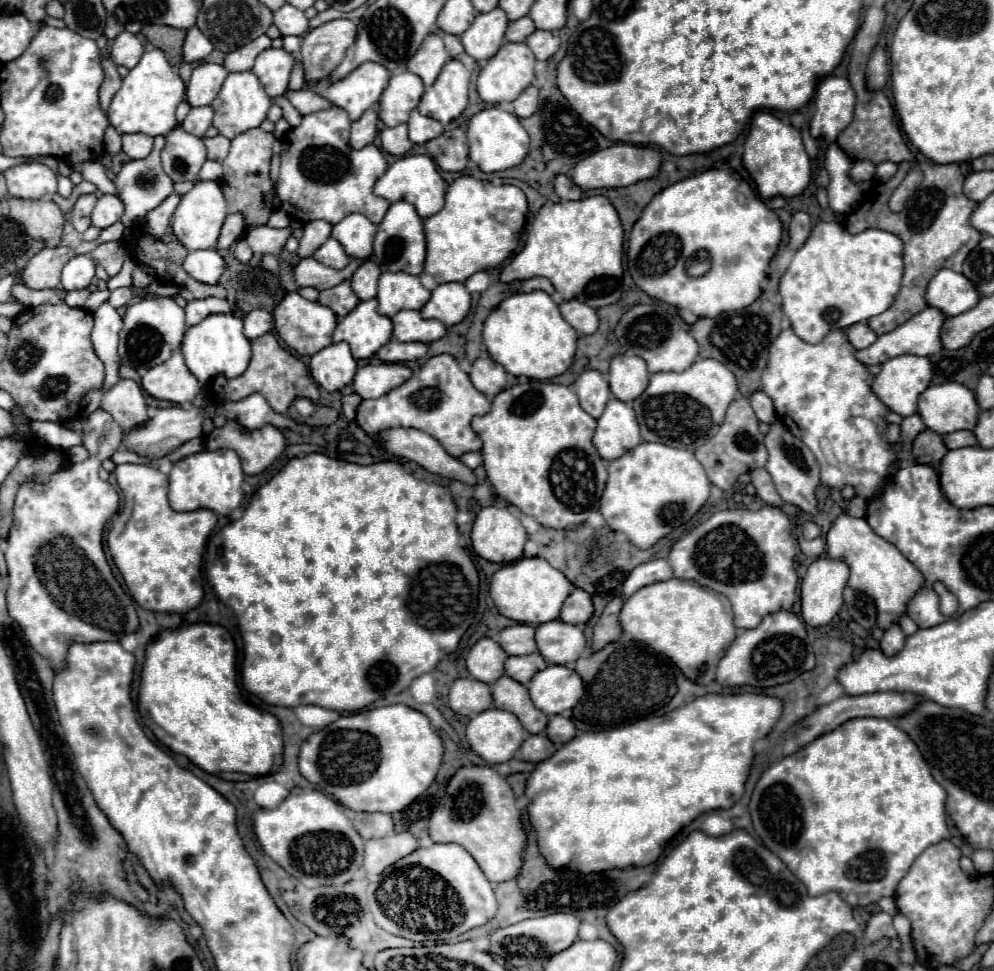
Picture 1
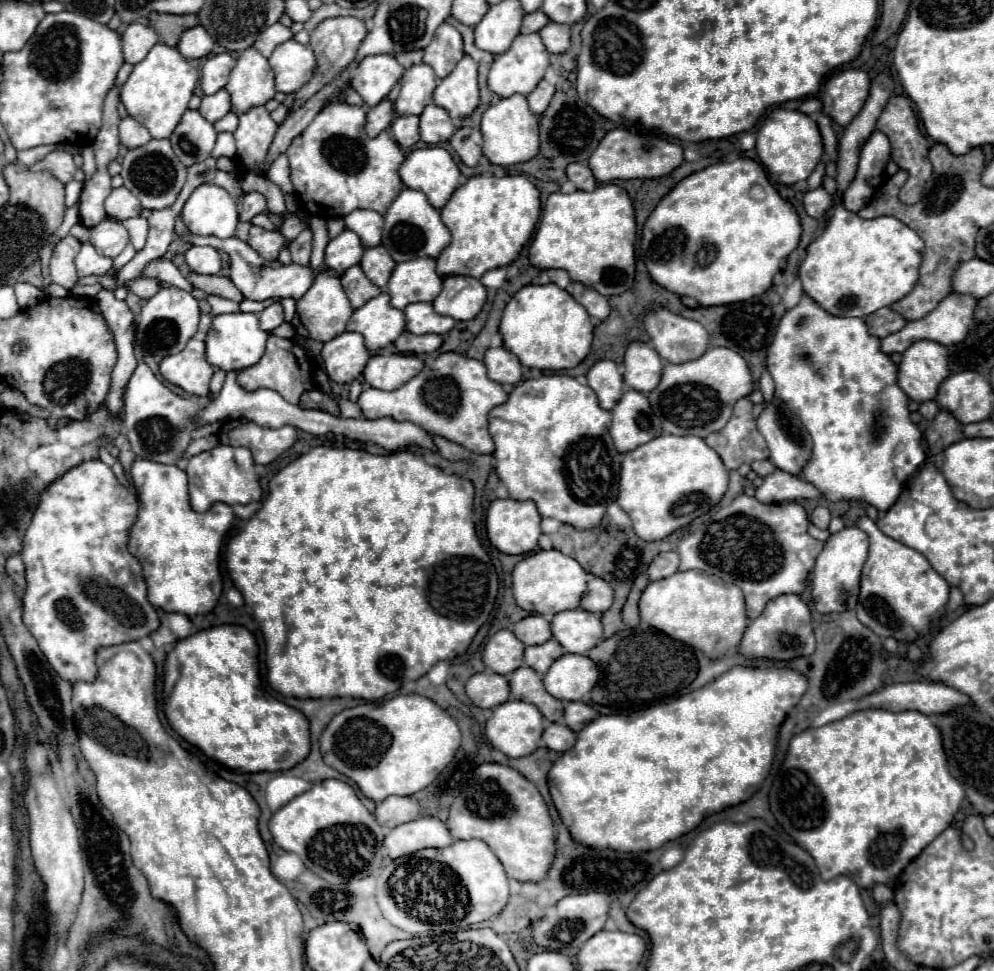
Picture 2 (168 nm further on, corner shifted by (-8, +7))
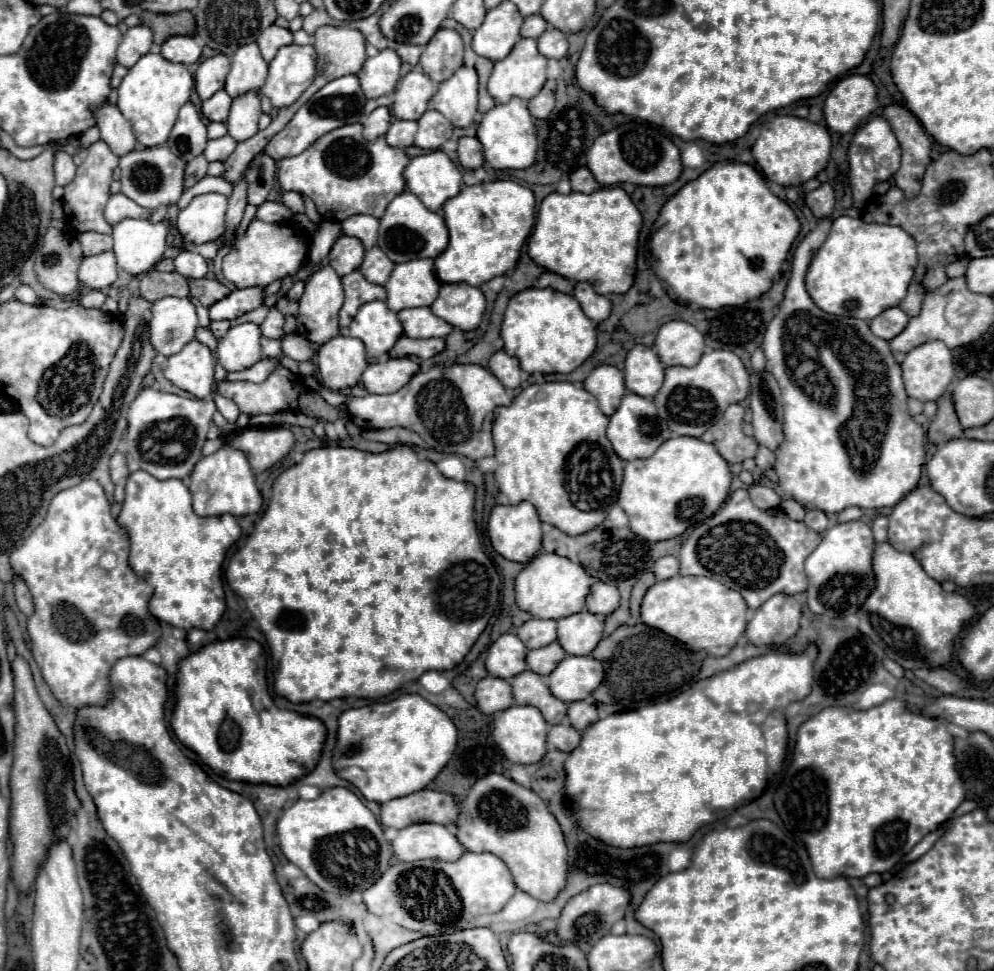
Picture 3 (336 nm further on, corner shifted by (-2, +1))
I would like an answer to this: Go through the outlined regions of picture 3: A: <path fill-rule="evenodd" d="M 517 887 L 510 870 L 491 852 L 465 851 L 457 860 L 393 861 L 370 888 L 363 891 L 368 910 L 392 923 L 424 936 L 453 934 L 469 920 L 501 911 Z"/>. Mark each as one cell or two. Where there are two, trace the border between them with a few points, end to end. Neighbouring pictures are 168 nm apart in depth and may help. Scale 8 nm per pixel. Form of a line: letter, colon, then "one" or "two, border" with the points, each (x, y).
A: one

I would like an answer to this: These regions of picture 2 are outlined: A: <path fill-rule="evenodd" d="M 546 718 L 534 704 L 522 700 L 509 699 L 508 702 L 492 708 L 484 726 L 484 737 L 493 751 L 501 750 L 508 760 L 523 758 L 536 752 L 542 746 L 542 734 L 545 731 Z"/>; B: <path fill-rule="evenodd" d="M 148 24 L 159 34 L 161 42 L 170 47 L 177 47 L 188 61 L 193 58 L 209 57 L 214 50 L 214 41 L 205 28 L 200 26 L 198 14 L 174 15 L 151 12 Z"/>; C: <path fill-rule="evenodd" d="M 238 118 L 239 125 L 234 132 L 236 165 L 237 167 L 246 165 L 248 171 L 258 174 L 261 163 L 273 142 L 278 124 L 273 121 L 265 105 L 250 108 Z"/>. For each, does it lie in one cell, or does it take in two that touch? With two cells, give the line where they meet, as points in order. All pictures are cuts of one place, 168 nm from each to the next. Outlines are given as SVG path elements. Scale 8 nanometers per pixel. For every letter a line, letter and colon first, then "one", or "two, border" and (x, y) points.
A: one
B: two, border (199, 25), (186, 29), (179, 36), (176, 46)
C: one

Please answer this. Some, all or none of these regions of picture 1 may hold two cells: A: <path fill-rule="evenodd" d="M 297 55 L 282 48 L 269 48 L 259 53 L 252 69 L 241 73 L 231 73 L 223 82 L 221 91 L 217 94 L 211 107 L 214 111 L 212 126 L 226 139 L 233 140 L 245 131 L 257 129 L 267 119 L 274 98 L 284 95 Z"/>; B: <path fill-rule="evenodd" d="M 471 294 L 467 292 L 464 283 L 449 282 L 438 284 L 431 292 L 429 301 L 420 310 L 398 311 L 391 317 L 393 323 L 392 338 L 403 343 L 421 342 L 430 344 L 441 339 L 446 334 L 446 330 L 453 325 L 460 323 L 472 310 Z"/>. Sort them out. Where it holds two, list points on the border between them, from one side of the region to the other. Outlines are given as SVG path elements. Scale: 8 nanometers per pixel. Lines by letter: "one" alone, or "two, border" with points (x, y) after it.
A: two, border (250, 69), (258, 79), (264, 92), (272, 99)
B: two, border (420, 310), (419, 314), (423, 318), (436, 318), (446, 329)

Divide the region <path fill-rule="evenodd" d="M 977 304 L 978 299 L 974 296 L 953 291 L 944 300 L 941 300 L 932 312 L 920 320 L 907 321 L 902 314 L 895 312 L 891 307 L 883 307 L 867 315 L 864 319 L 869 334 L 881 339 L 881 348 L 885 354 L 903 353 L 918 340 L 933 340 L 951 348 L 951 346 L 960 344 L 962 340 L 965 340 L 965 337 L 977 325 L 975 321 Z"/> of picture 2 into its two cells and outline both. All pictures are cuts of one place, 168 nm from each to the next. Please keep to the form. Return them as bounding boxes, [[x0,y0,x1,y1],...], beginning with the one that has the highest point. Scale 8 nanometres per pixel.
[[881,291,978,355],[864,307,908,339]]

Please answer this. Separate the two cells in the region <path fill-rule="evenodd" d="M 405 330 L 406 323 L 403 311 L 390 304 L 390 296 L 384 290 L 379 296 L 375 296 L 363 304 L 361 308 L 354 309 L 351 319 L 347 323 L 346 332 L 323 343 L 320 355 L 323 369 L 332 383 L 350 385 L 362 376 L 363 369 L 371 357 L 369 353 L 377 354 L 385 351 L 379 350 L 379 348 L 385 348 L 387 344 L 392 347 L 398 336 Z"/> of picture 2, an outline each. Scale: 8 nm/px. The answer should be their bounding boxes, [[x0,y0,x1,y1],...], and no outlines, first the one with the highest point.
[[346,290,405,354],[320,331,369,385]]

